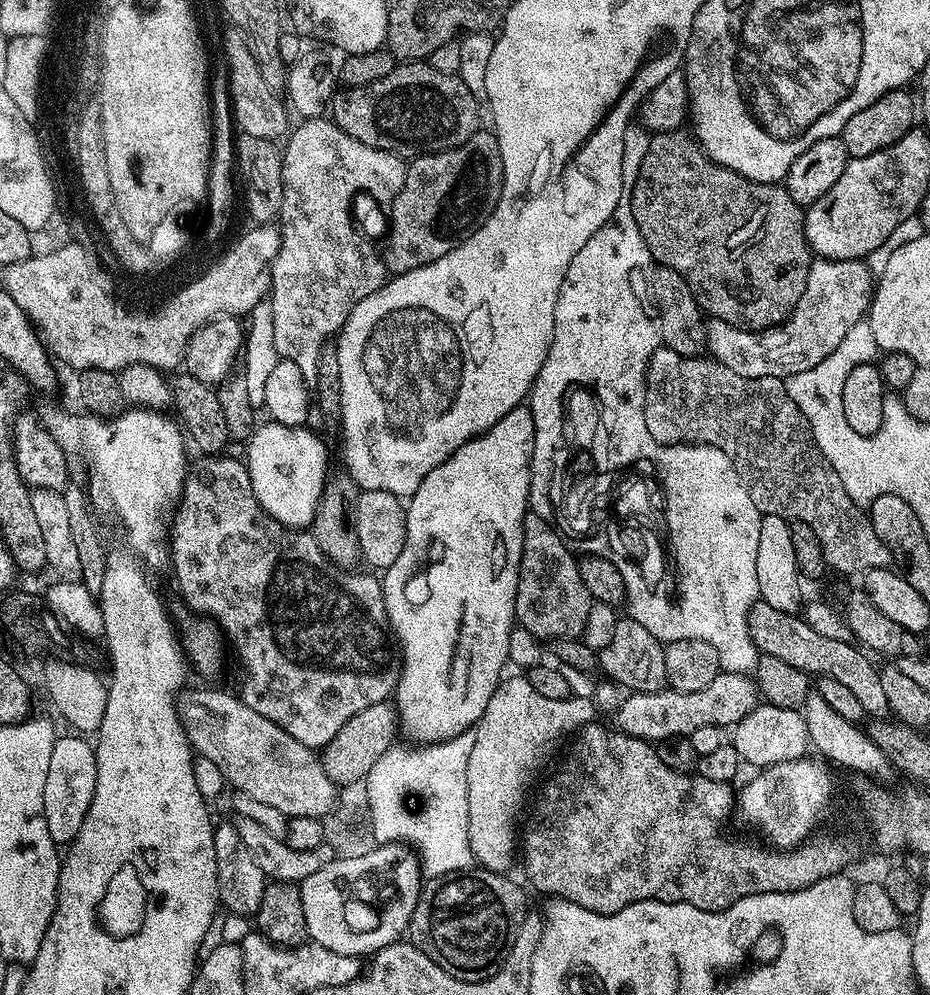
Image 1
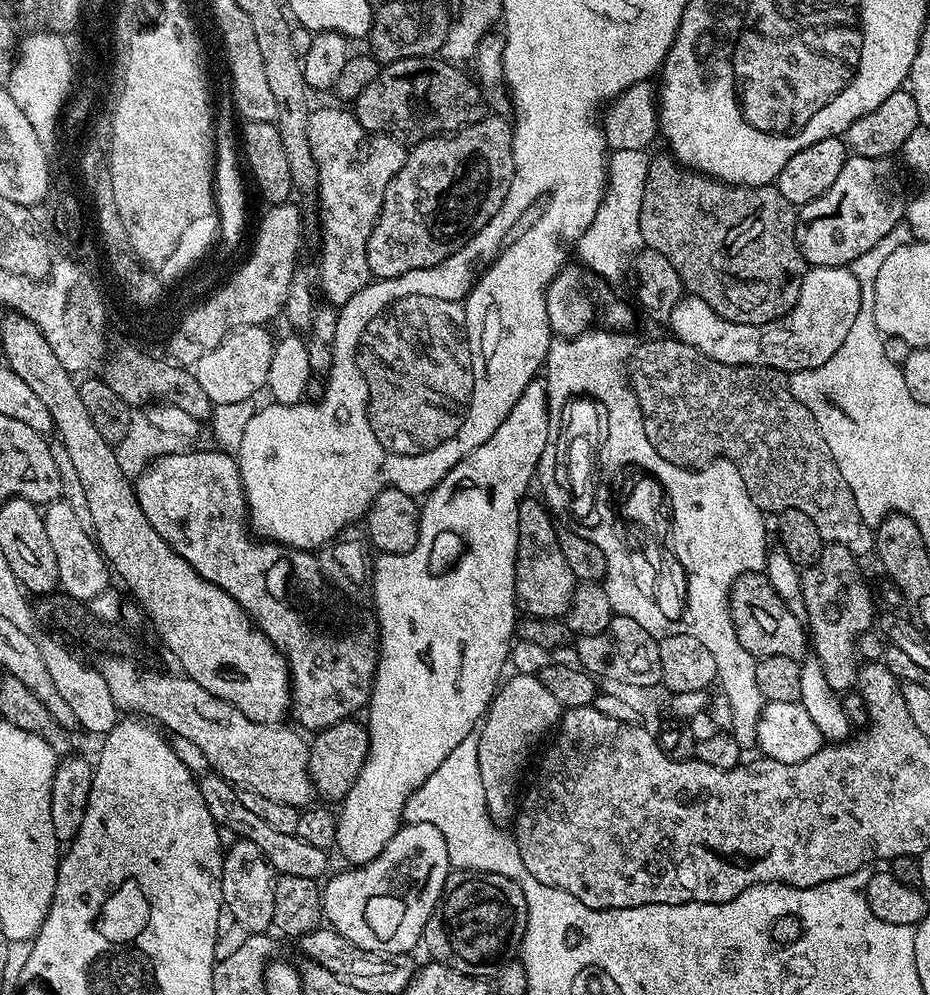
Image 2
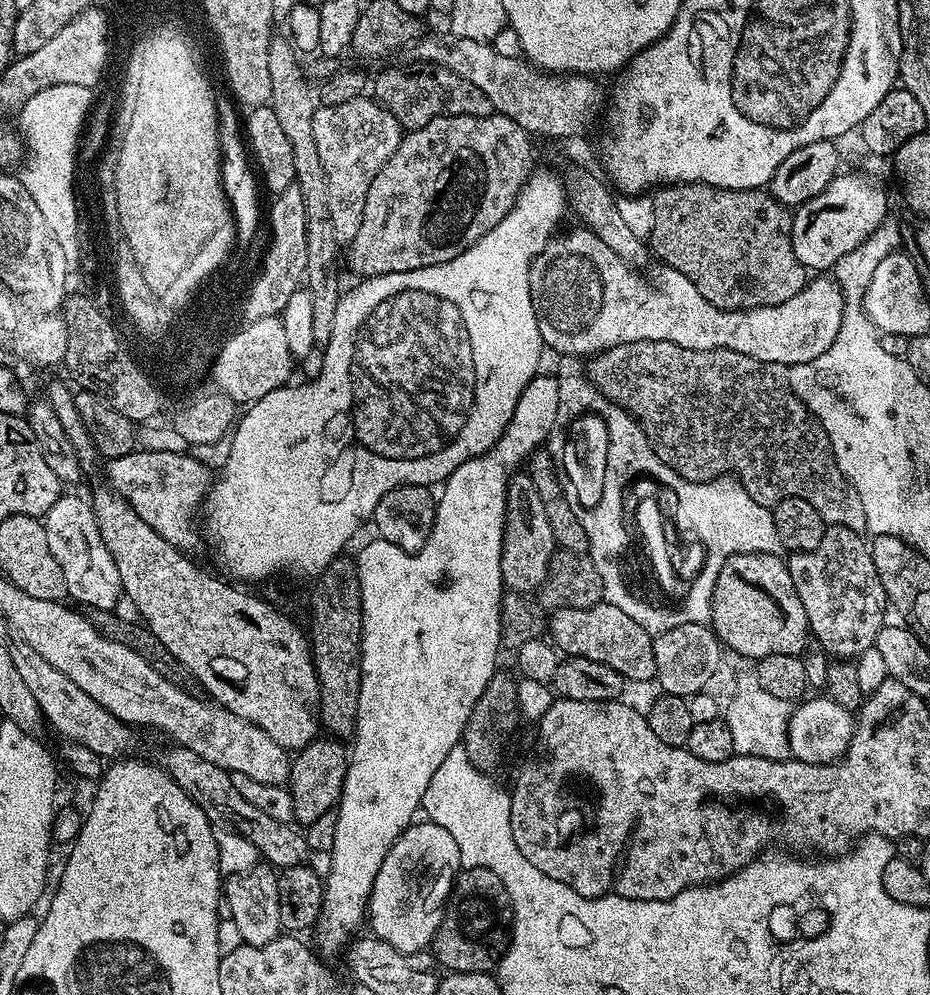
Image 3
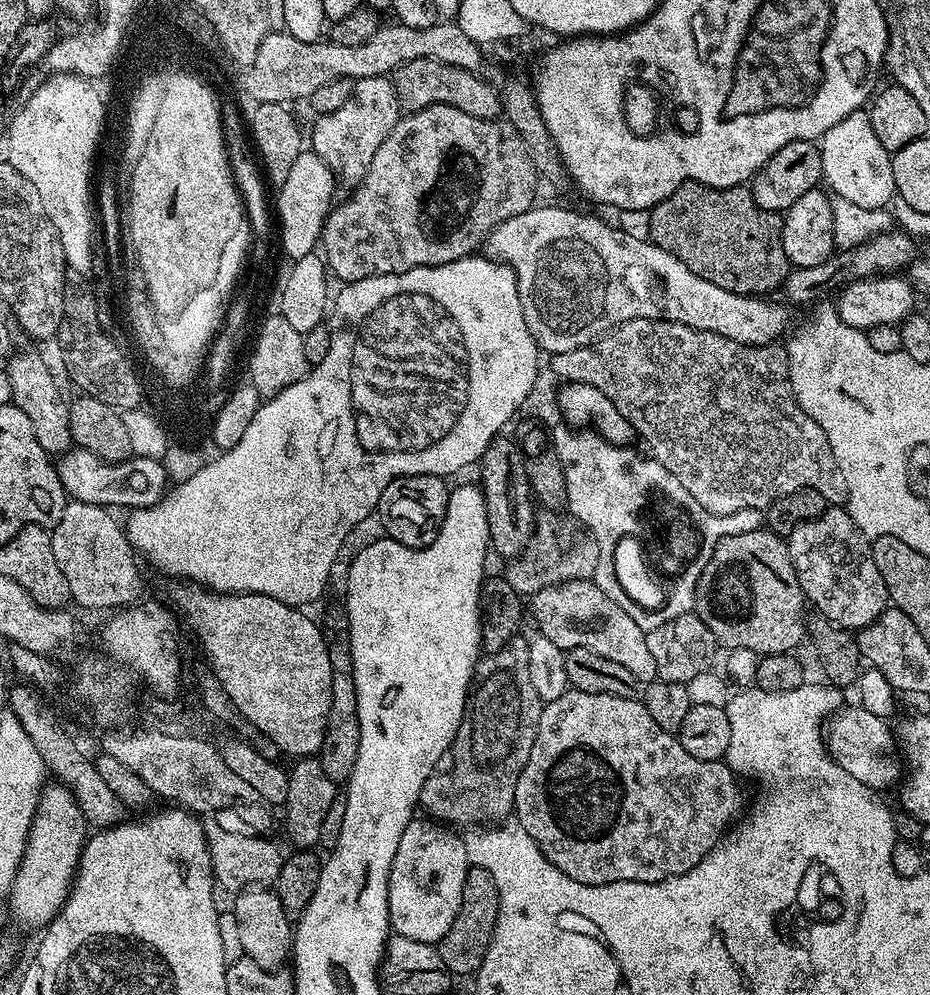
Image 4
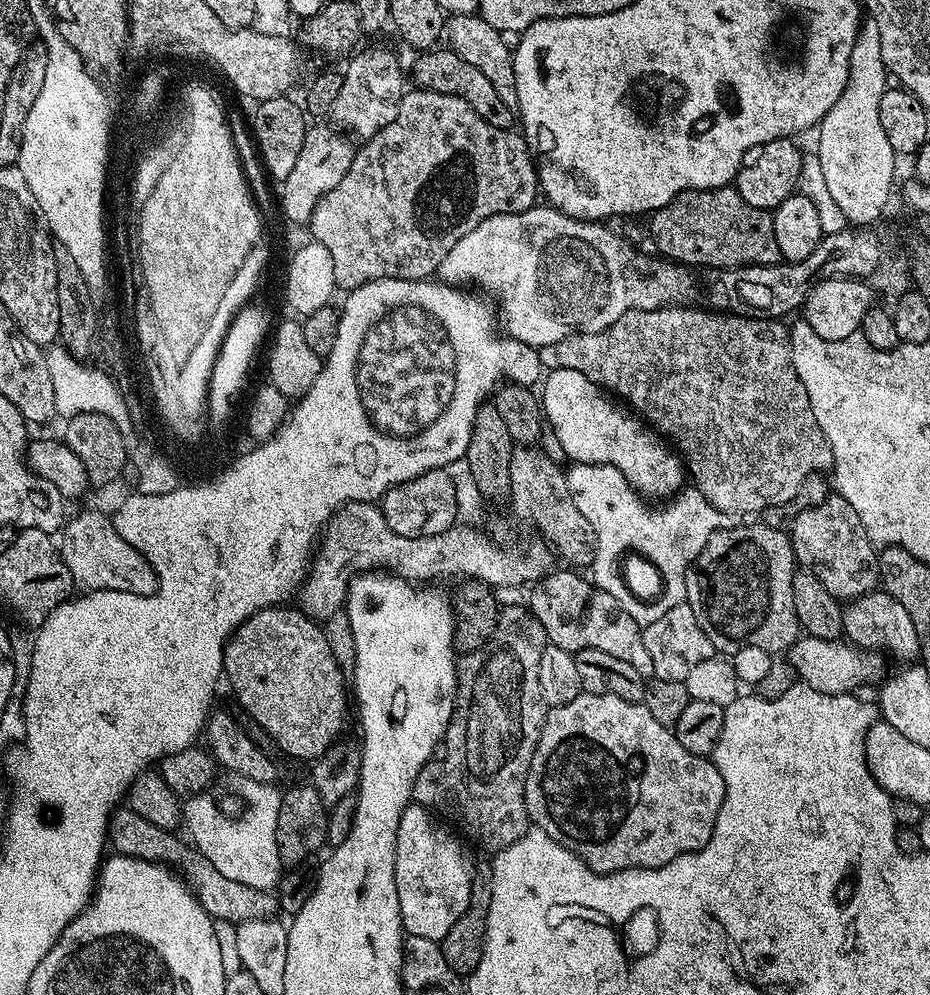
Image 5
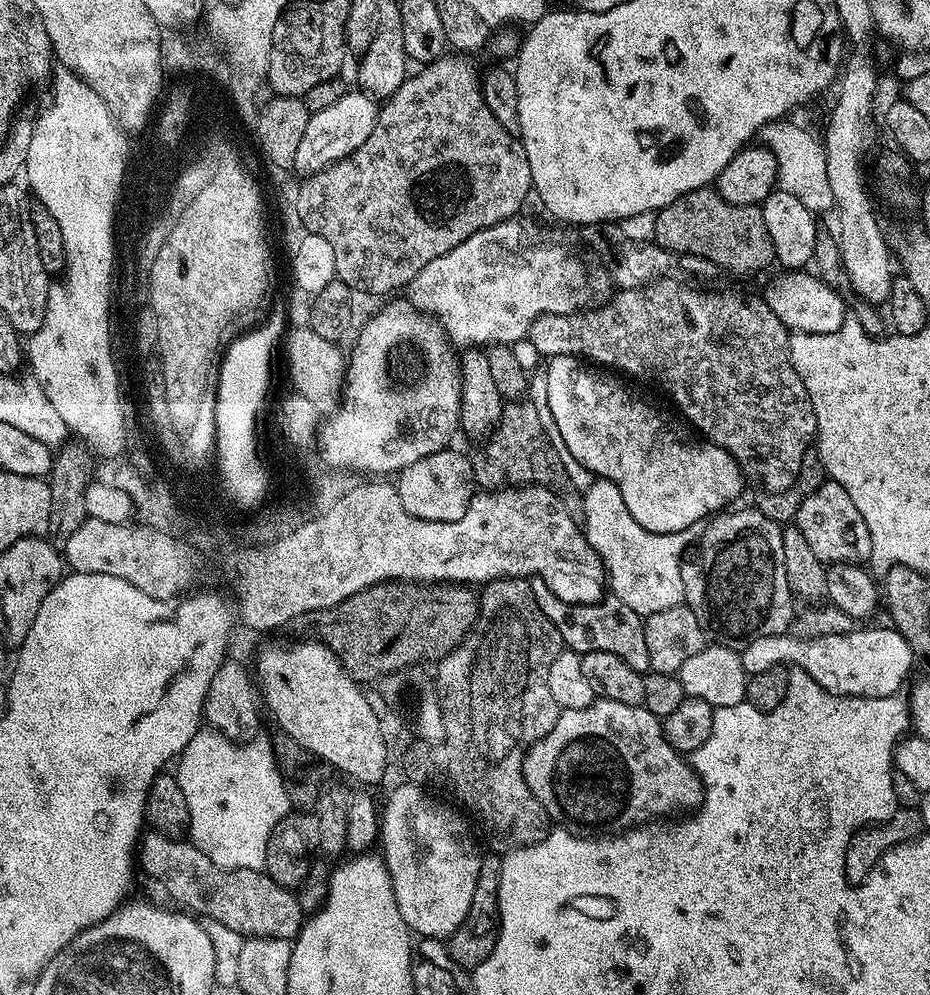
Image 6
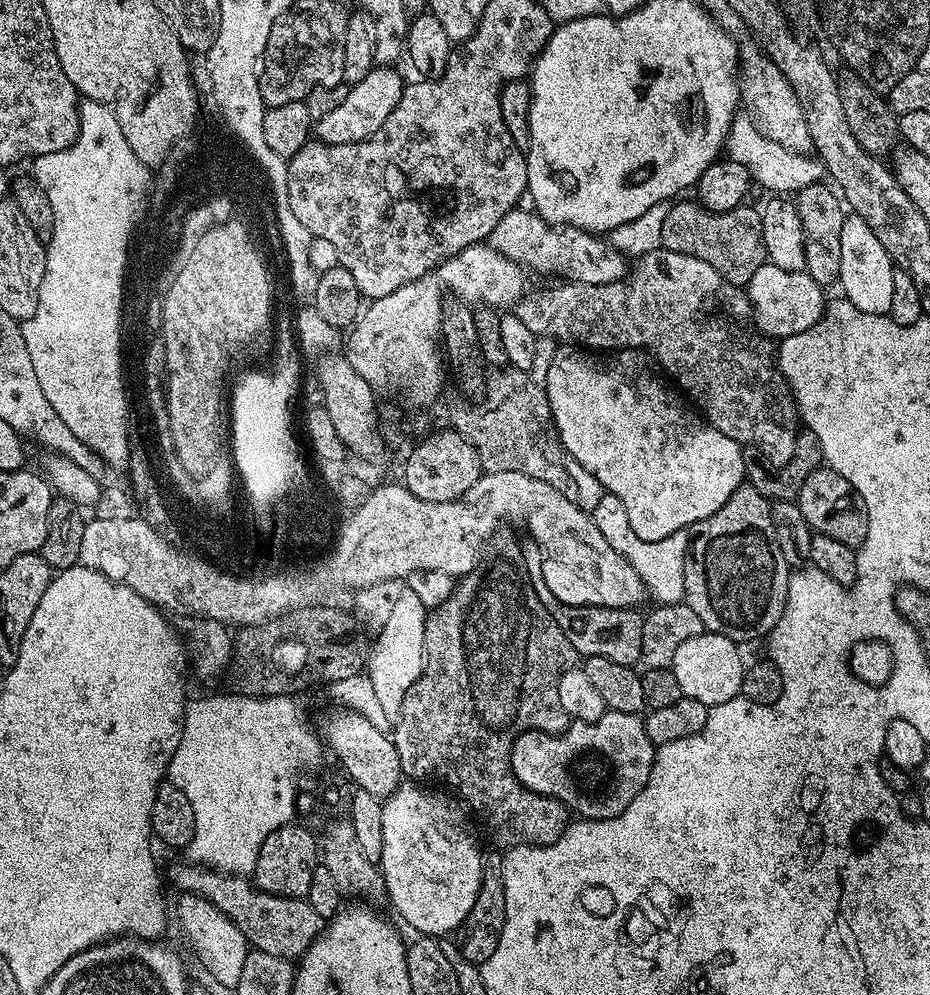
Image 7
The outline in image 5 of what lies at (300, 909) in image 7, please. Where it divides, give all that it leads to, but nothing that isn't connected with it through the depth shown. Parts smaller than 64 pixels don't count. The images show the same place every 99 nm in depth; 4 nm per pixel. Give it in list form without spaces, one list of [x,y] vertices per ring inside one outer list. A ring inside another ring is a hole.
[[[127,806],[119,807],[113,812],[109,824],[109,841],[111,847],[115,847],[113,849],[117,855],[167,864],[180,871],[189,889],[194,891],[199,904],[215,921],[224,920],[237,924],[242,921],[269,919],[279,909],[276,897],[271,891],[228,880],[186,840],[185,843],[176,837],[171,829],[155,826]]]

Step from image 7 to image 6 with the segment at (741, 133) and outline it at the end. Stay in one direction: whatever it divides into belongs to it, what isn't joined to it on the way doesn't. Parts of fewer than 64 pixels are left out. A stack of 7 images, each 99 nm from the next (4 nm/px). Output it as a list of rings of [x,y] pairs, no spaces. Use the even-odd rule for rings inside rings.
[[[790,120],[776,121],[767,124],[758,133],[759,141],[771,149],[779,164],[777,187],[802,202],[814,214],[829,212],[833,209],[834,200],[828,179],[827,154],[823,143],[817,140],[804,128],[790,123]]]

